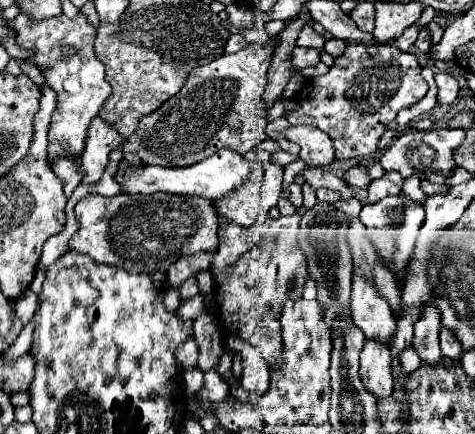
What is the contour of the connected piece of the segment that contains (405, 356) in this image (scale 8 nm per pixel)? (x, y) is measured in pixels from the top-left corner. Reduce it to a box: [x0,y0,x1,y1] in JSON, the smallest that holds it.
[398,348,420,373]

